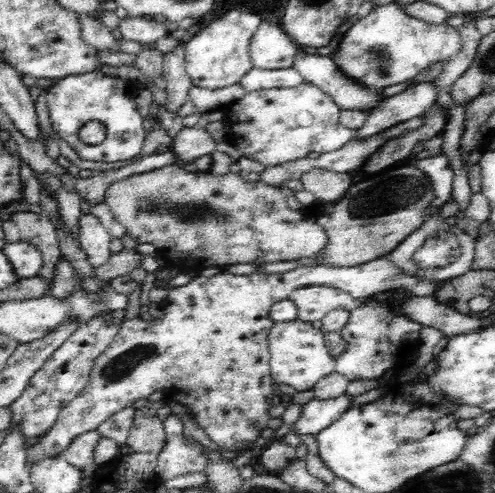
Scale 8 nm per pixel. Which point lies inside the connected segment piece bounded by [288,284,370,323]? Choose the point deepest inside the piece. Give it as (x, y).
(313, 302)

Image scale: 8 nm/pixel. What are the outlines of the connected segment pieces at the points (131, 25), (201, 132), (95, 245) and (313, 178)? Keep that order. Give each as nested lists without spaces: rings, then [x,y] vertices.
[[[127,16],[120,21],[119,29],[124,38],[145,45],[154,44],[156,40],[160,40],[170,33],[164,25],[164,20],[156,21],[150,17]]]
[[[182,128],[173,139],[173,150],[182,161],[195,162],[196,159],[212,154],[217,142],[202,128]]]
[[[91,212],[80,215],[79,243],[81,249],[86,253],[89,265],[92,268],[98,268],[106,264],[113,254],[110,252],[110,242],[113,237]]]
[[[318,168],[301,174],[298,178],[302,181],[304,189],[314,194],[318,206],[331,206],[353,185],[350,173]]]

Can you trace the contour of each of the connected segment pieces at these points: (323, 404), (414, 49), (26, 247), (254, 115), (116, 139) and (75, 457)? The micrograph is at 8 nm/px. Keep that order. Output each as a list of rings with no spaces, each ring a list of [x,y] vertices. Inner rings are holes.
[[[347,393],[331,399],[312,399],[303,404],[302,414],[290,432],[302,435],[317,435],[328,425],[336,422],[352,406],[353,397]]]
[[[393,1],[372,9],[370,14],[358,19],[343,36],[337,51],[331,54],[332,59],[342,74],[353,79],[356,84],[364,85],[375,92],[380,92],[388,86],[403,84],[414,79],[414,76],[435,62],[444,62],[454,56],[462,48],[462,35],[458,29],[444,24],[430,24],[408,16],[400,6]]]
[[[24,241],[6,242],[2,251],[8,257],[8,261],[12,263],[18,278],[32,277],[38,274],[42,268],[44,259],[36,245]]]
[[[306,82],[298,88],[270,88],[248,92],[240,100],[226,106],[225,121],[230,128],[228,142],[245,158],[264,164],[265,168],[284,165],[286,162],[306,158],[313,153],[324,154],[343,148],[350,140],[357,139],[355,130],[340,125],[340,108],[318,86]]]
[[[102,71],[80,73],[55,80],[47,95],[50,122],[55,135],[66,142],[82,160],[114,163],[136,157],[143,148],[147,134],[137,110],[134,85]],[[92,120],[106,125],[106,139],[96,146],[80,140],[80,129]]]
[[[96,430],[81,434],[63,450],[64,459],[76,467],[83,476],[93,475],[97,466],[93,460],[93,450],[100,438],[102,436],[99,436]]]

